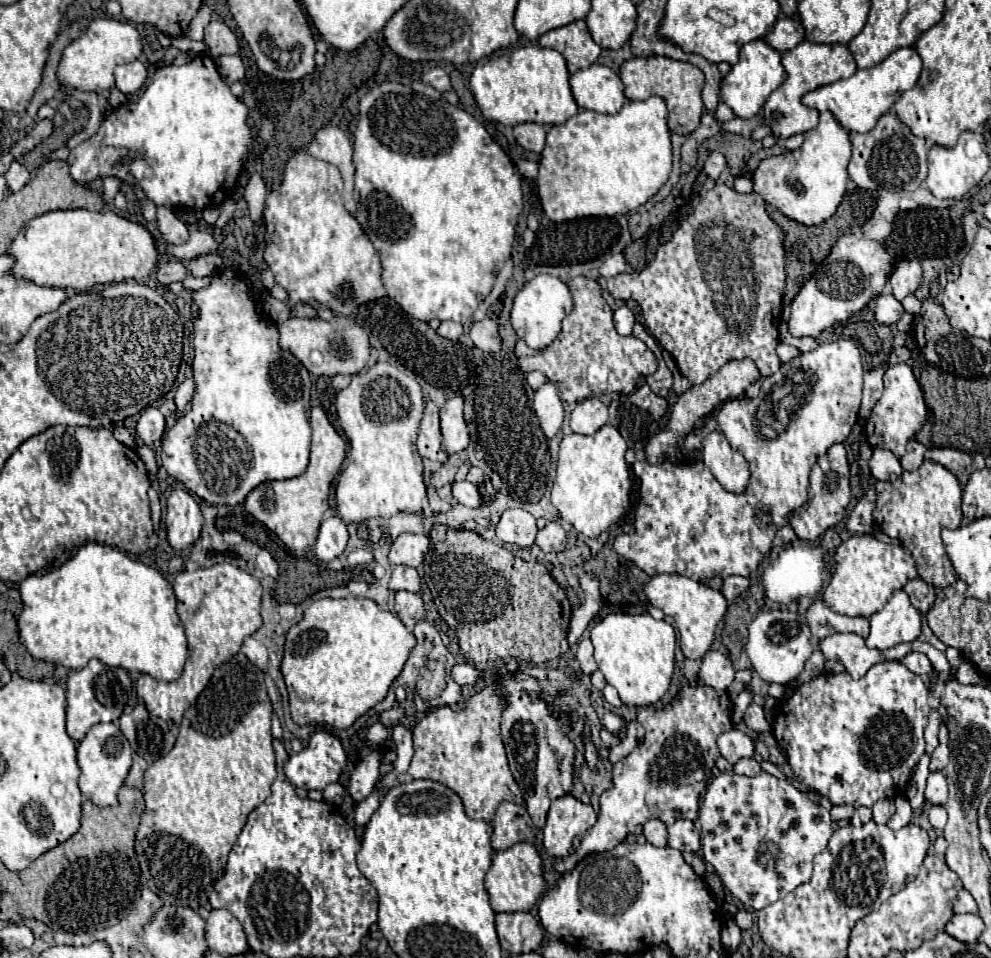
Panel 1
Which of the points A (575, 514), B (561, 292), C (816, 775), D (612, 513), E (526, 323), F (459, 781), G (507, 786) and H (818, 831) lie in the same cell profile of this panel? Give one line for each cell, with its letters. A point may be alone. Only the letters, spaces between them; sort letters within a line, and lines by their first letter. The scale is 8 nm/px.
A D
B E
C
F G
H

